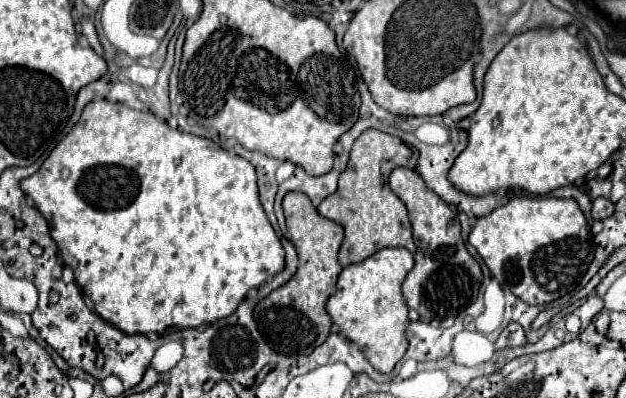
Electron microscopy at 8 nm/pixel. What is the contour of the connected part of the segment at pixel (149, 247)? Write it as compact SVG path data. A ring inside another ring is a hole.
M97 98L85 106L81 120L57 144L57 148L49 154L43 166L33 176L21 180L21 190L29 198L33 198L37 210L49 222L51 238L55 240L61 258L69 268L75 270L75 282L79 284L83 294L93 302L95 312L105 322L113 324L115 328L119 328L123 334L129 336L147 334L147 332L165 334L171 328L185 330L185 328L197 328L199 324L211 324L215 320L221 320L233 314L233 310L241 304L241 300L251 288L261 286L263 282L267 282L269 278L273 278L285 268L285 250L259 202L257 174L255 174L255 166L249 160L237 154L229 154L213 140L175 130L165 120L159 120L151 112L133 110L125 104L115 104L105 98Z

